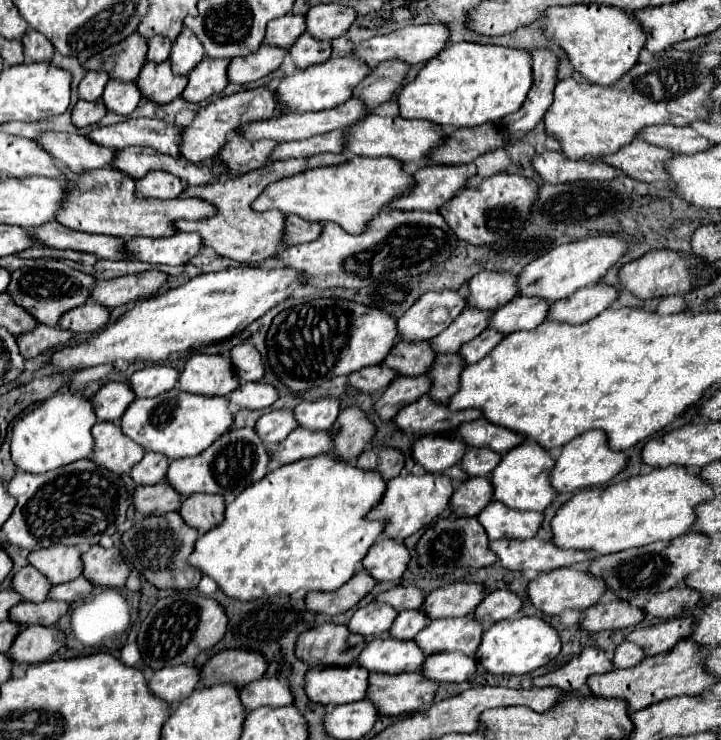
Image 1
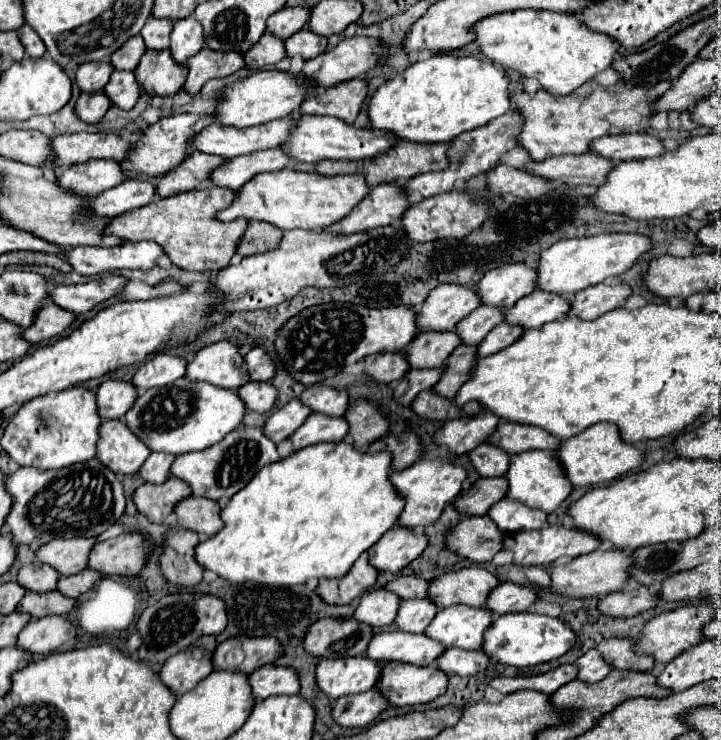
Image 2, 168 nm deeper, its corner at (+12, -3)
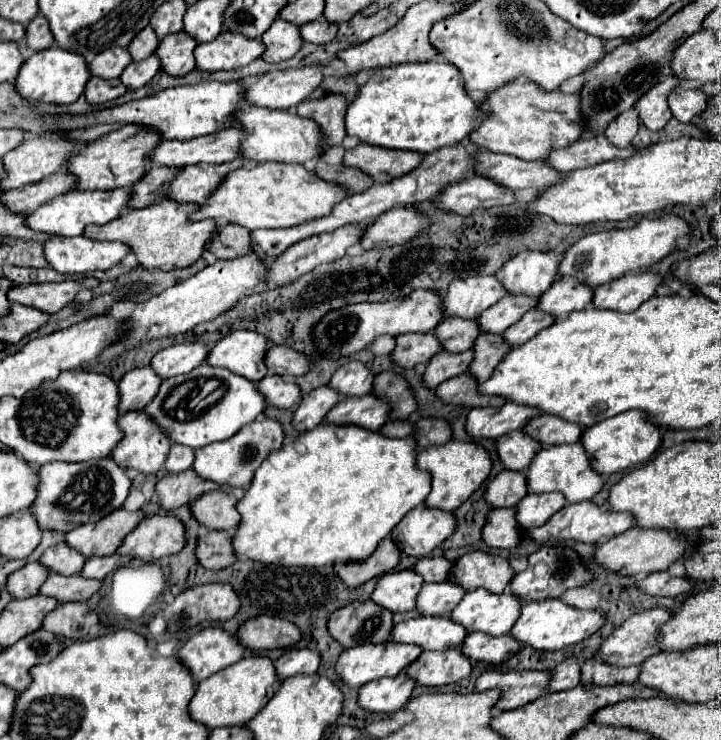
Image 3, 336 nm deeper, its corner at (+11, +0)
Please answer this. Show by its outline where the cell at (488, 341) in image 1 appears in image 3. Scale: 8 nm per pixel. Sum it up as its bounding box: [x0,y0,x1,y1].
[503,309,553,347]

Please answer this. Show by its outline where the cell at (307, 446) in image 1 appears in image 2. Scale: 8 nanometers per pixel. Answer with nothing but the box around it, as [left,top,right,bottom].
[290,414,348,450]

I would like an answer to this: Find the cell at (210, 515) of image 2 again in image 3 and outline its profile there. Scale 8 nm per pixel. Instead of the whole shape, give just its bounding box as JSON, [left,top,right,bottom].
[191,489,241,531]

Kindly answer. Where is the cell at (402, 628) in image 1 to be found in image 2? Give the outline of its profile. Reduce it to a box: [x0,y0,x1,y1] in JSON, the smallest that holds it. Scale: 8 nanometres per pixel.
[396,598,436,632]

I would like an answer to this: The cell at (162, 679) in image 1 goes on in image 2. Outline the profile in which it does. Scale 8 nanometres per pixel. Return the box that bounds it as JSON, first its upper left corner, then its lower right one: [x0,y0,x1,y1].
[160,648,212,696]

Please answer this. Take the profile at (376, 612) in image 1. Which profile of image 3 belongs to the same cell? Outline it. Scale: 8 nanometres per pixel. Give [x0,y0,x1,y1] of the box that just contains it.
[371,569,423,613]

